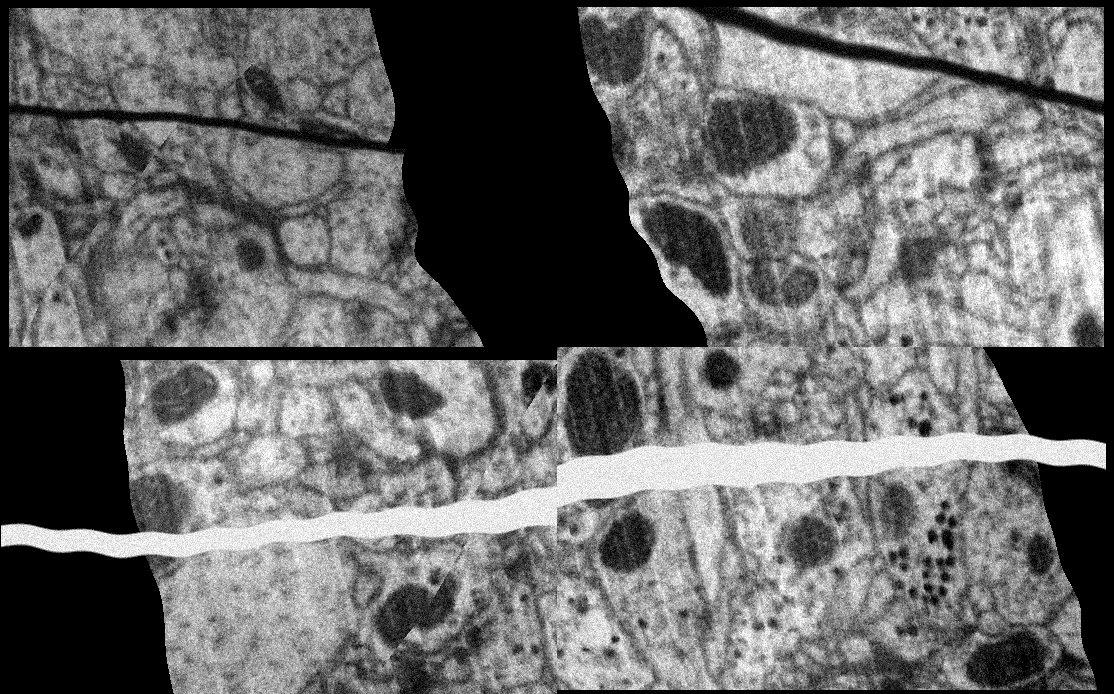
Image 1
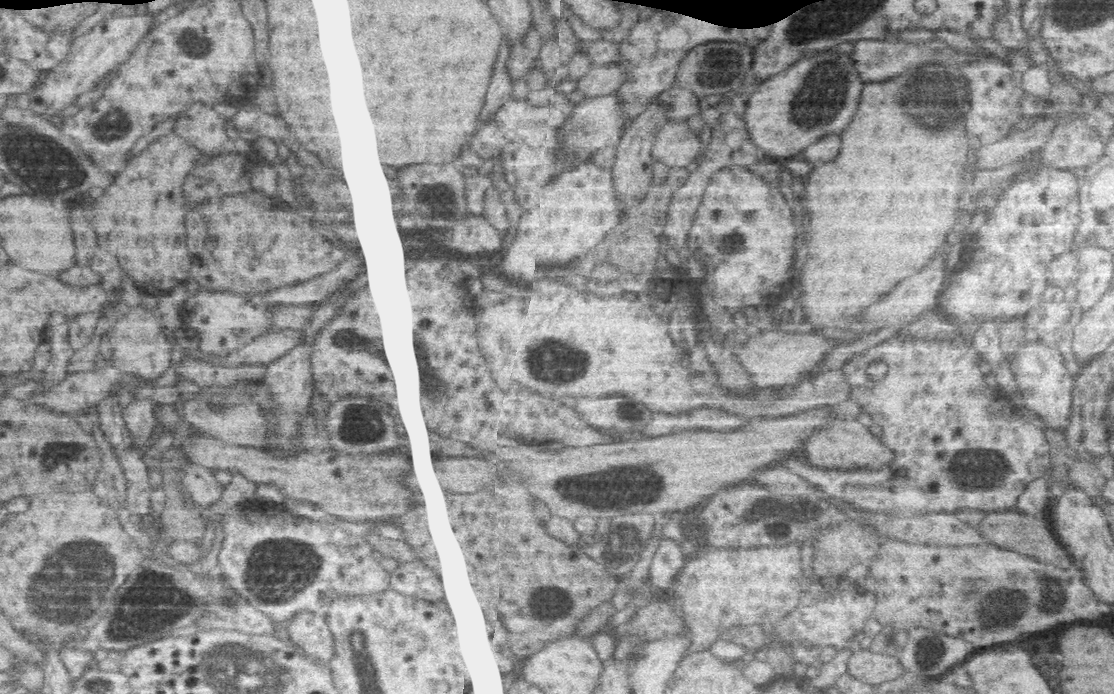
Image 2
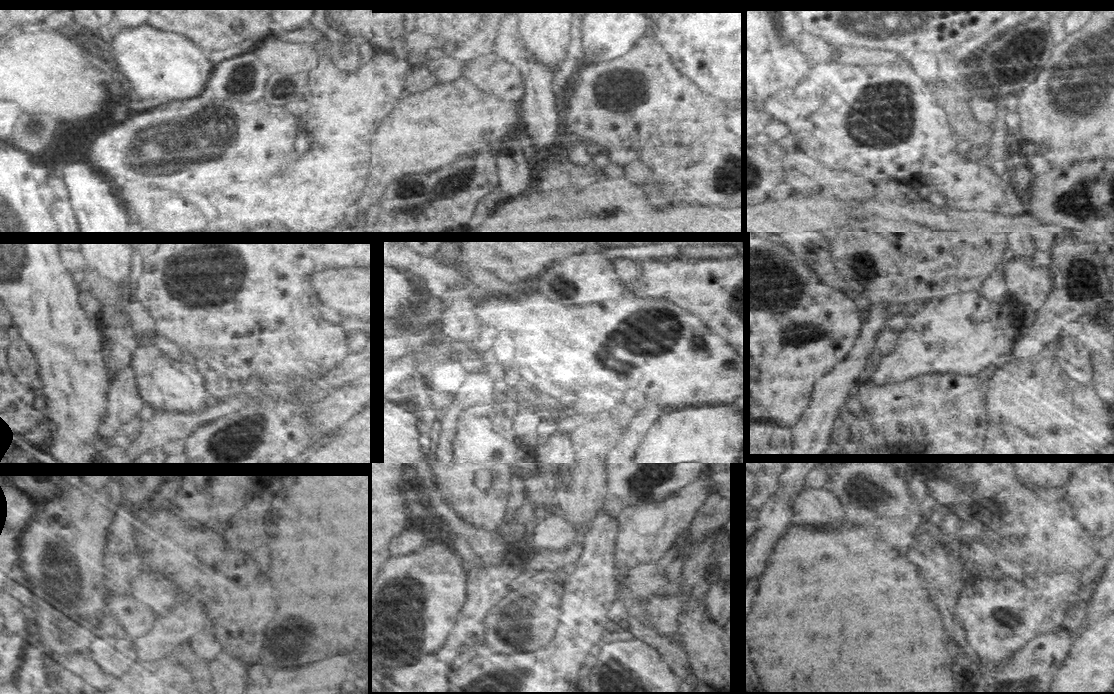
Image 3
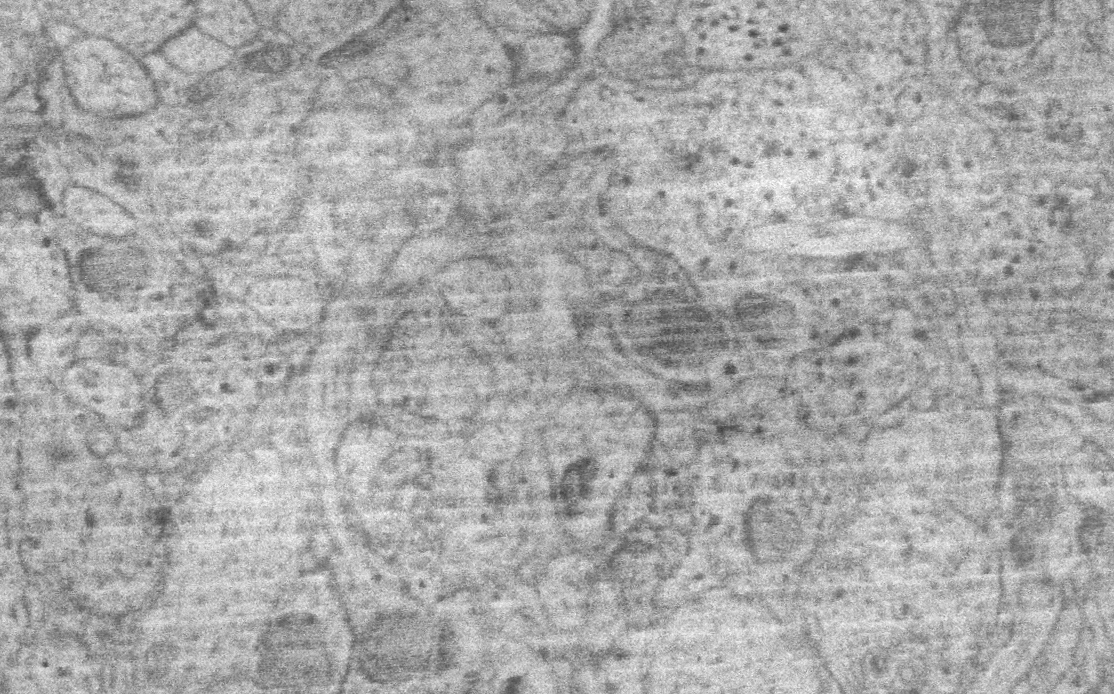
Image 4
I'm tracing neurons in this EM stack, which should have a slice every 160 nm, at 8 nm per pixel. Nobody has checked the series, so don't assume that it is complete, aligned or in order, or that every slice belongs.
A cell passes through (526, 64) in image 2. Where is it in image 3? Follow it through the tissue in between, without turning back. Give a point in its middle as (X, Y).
(722, 598)

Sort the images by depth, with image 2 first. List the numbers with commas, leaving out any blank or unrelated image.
2, 3, 1, 4

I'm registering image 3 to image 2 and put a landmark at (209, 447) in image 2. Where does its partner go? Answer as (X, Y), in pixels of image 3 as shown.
(966, 231)

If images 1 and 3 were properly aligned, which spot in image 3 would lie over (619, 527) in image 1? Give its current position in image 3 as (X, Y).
(842, 276)

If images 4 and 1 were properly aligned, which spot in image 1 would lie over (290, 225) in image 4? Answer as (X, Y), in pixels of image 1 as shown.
(63, 79)

